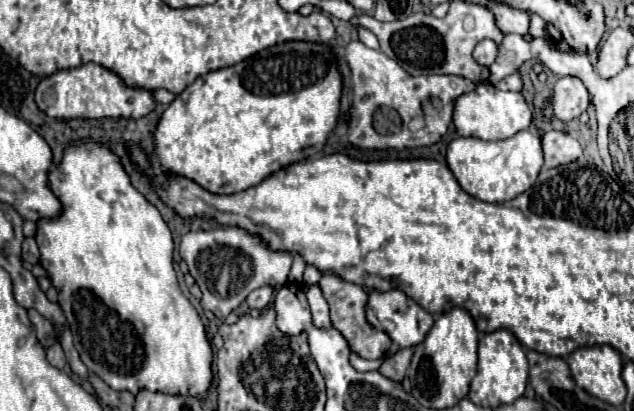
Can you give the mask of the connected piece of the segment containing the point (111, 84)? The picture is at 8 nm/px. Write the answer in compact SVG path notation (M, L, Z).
M88 62L80 68L60 70L44 78L36 88L36 104L54 118L142 118L154 106L154 92L142 86L128 86L116 72Z

